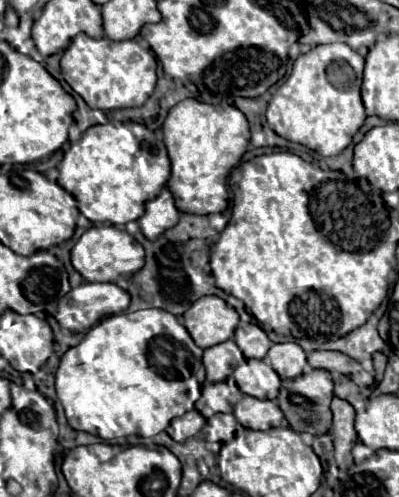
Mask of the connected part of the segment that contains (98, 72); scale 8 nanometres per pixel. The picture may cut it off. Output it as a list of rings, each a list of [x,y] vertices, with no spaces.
[[[80,33],[64,51],[60,65],[64,81],[88,103],[90,109],[112,111],[142,107],[156,85],[156,57],[148,49],[140,47],[136,41],[118,43],[108,39],[92,39]]]

